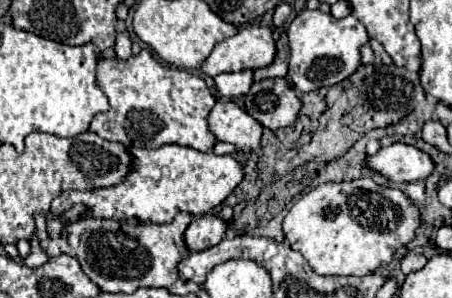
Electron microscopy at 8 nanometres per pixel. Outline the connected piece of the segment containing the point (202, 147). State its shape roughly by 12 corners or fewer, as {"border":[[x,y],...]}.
{"border":[[143,49],[99,59],[111,105],[89,131],[145,149],[203,153],[215,97]]}

